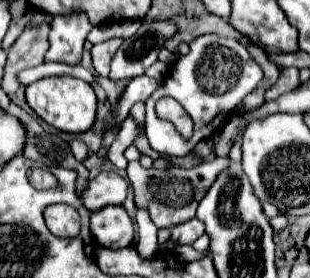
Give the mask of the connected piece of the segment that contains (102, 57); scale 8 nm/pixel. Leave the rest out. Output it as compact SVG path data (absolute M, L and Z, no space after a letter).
M108 39L104 43L98 43L92 47L92 61L94 61L94 69L98 75L108 77L110 71L110 61L114 57L114 53L118 51L118 47L122 45L122 39Z

